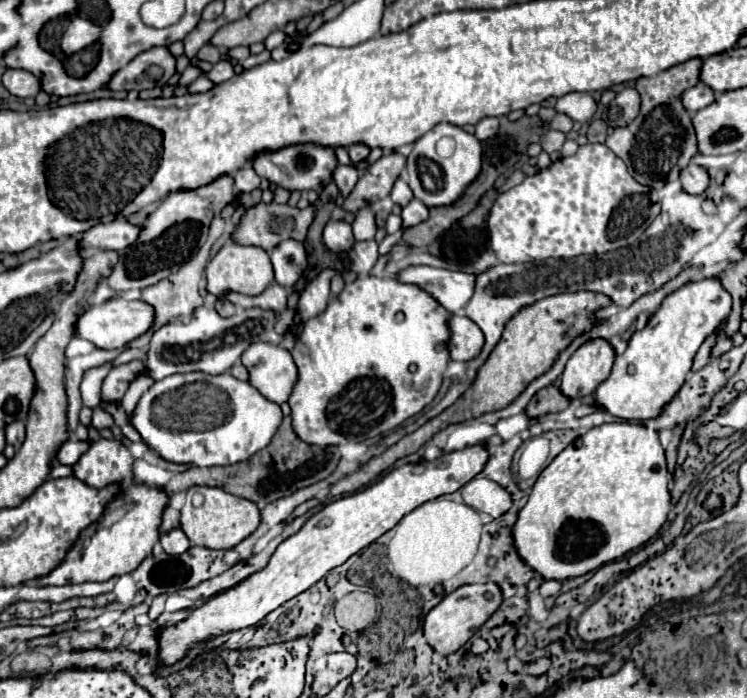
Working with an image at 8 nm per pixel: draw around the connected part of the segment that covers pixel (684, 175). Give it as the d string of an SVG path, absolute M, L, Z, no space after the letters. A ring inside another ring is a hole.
M689 165L681 171L681 185L683 185L683 191L685 193L691 193L691 195L701 195L707 185L709 185L709 175L703 167L699 165Z

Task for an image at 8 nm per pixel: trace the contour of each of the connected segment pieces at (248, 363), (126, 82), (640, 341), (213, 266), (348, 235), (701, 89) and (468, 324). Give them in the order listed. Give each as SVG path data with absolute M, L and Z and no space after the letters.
M253 343L241 355L241 363L249 371L249 383L269 401L285 403L289 391L297 381L297 367L293 357L281 345Z
M151 47L119 69L109 83L109 91L143 91L163 87L175 75L175 57L167 47Z
M717 277L691 281L663 299L647 325L633 333L627 349L617 355L611 375L597 387L593 405L627 421L653 419L679 391L701 343L731 311L731 295Z
M225 243L219 249L219 253L207 261L205 281L207 281L207 291L213 295L223 295L225 291L237 291L243 295L259 295L273 281L273 267L265 249Z
M331 219L323 231L323 243L331 251L347 251L355 243L351 225L345 219Z
M699 83L699 85L691 87L691 89L687 89L687 91L681 95L683 107L685 107L689 113L695 113L695 111L707 107L709 103L713 103L713 99L715 99L713 91L711 91L709 87L705 87L703 83Z
M451 315L447 325L451 331L451 339L449 339L451 359L465 363L477 357L483 347L481 329L469 317L463 317L463 315Z

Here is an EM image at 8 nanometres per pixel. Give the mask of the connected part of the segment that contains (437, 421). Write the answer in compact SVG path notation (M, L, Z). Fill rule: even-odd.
M575 291L575 293L561 293L561 295L553 295L553 297L545 297L533 305L523 307L519 313L515 313L509 323L505 325L505 331L499 339L499 343L495 345L495 349L491 351L491 355L487 357L487 361L481 365L481 369L475 375L473 385L451 405L447 407L443 413L439 413L437 417L429 419L423 427L419 427L417 431L405 435L401 441L397 441L395 445L391 445L387 451L383 451L377 457L371 457L365 465L361 465L355 473L343 477L341 481L337 481L335 485L329 487L329 497L341 497L345 493L355 493L357 489L369 485L373 479L377 479L387 467L391 467L397 459L415 453L419 447L423 447L435 433L439 433L441 429L449 427L451 423L463 423L469 419L475 419L487 411L497 411L507 407L513 399L517 399L517 395L539 375L543 375L553 361L557 359L557 355L583 331L587 331L593 325L593 313L599 307L609 305L609 297L601 295L601 293L591 293L591 291Z

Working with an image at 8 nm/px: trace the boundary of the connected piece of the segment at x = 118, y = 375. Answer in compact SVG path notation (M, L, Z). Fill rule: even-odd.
M129 361L125 365L113 367L103 381L103 401L121 401L129 387L129 381L145 371L143 361Z

